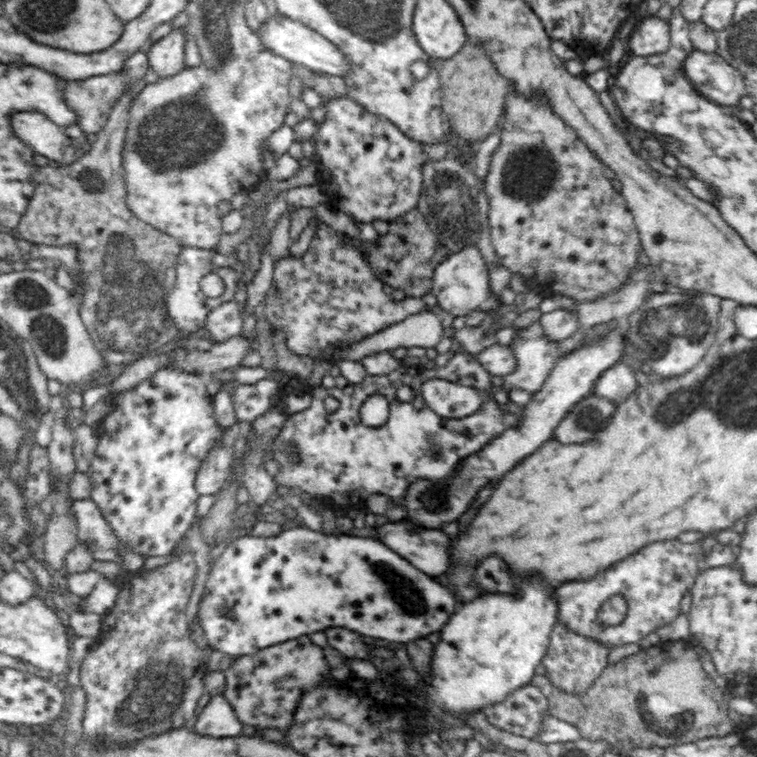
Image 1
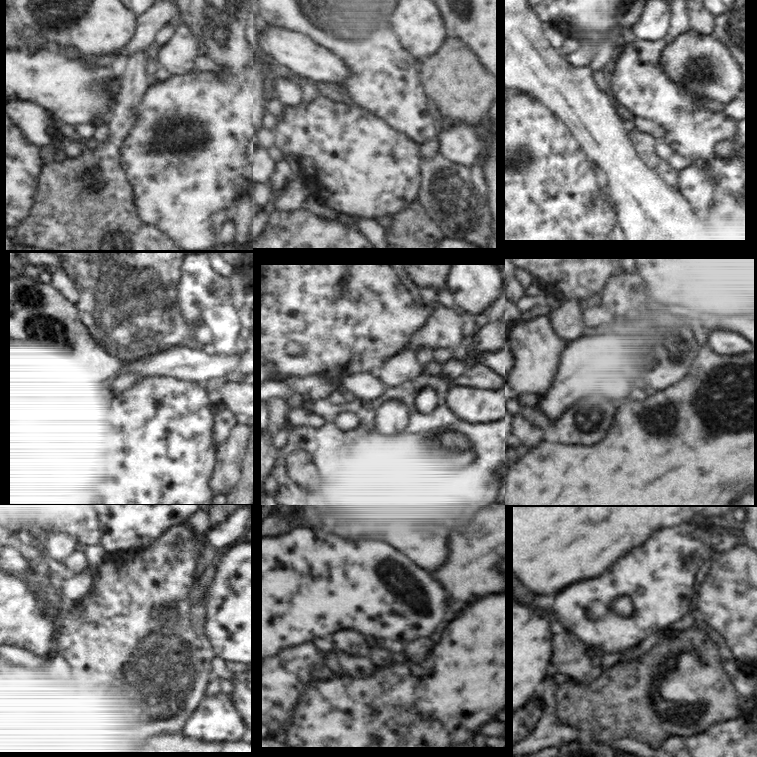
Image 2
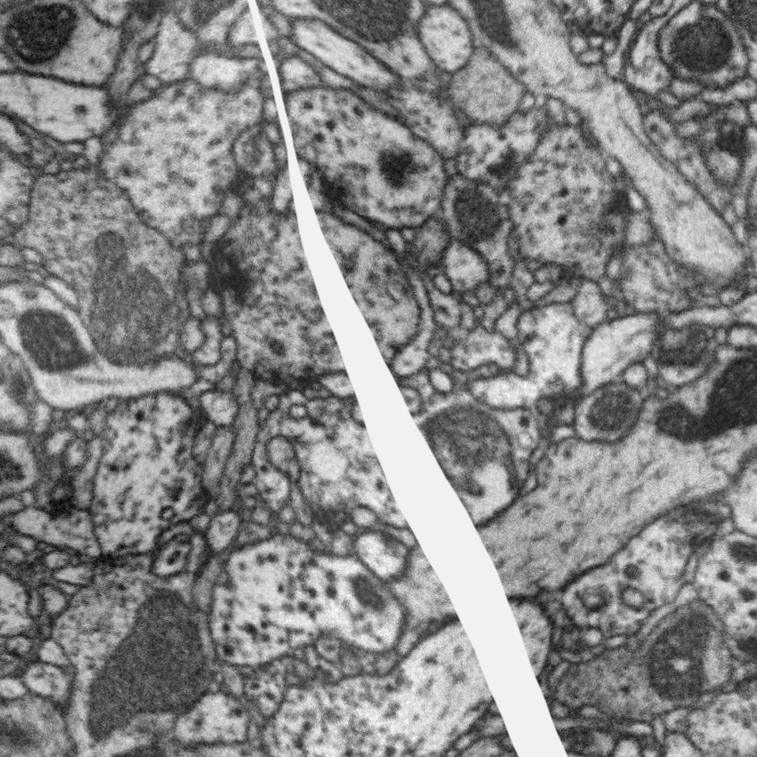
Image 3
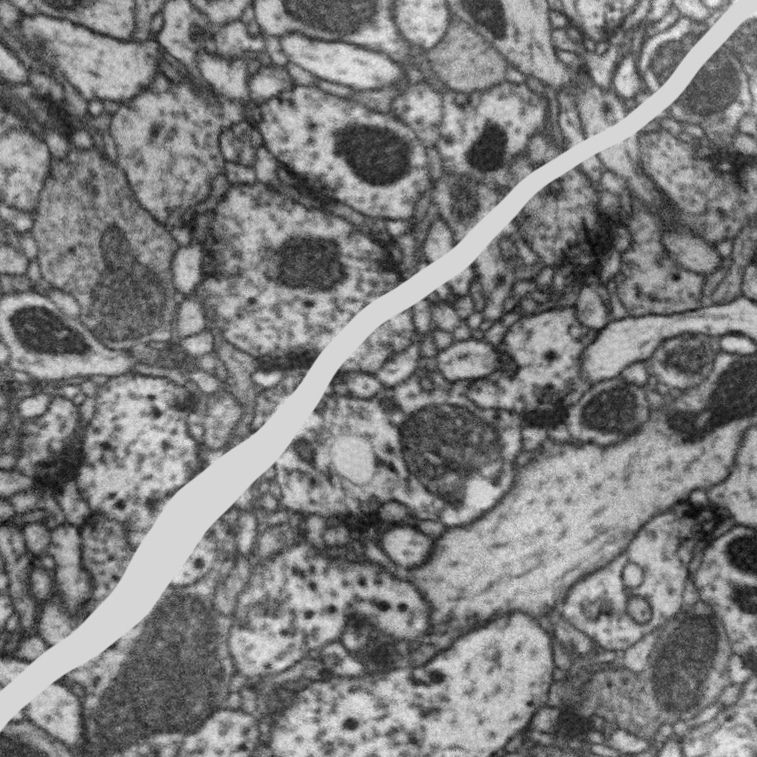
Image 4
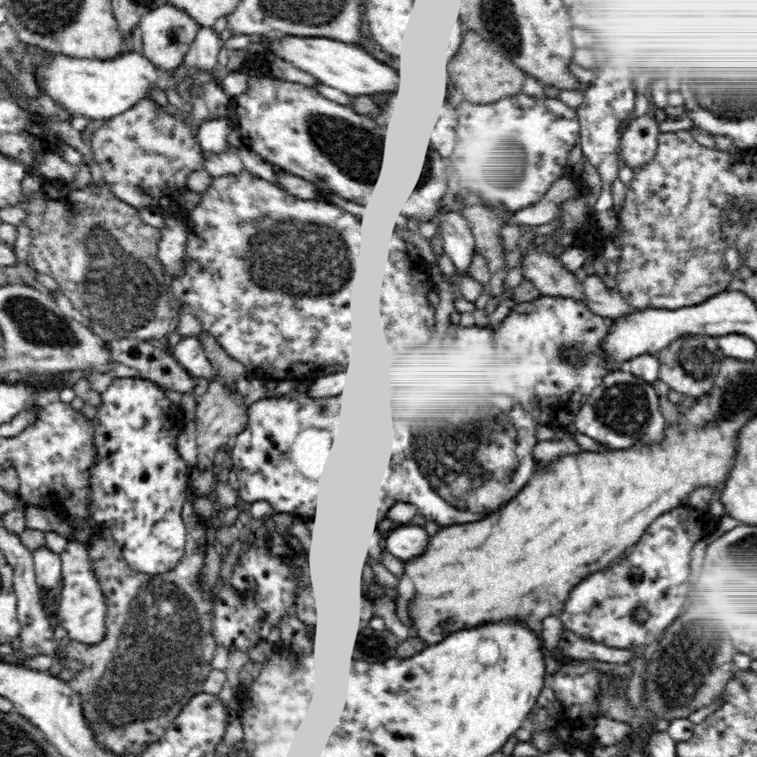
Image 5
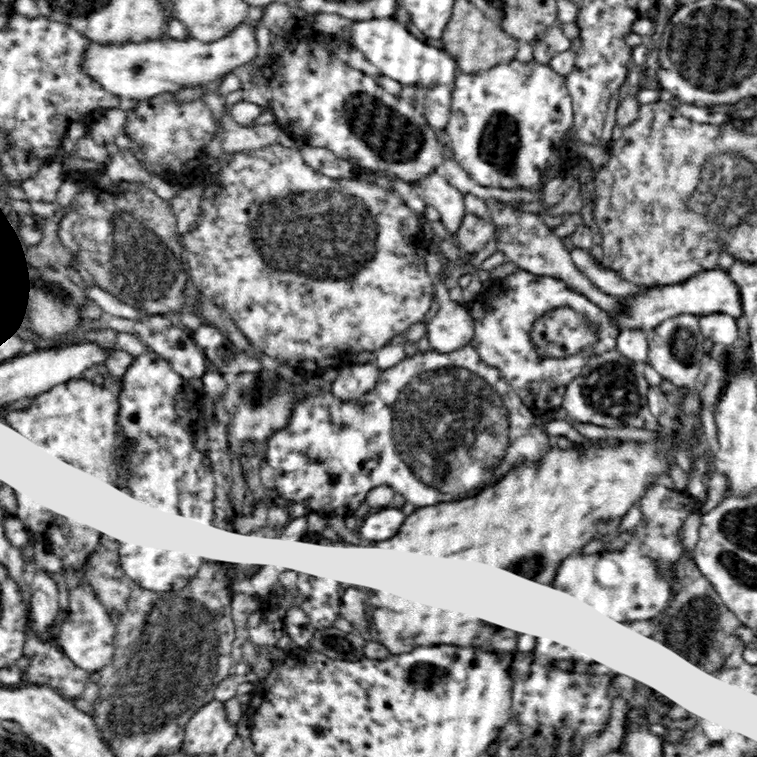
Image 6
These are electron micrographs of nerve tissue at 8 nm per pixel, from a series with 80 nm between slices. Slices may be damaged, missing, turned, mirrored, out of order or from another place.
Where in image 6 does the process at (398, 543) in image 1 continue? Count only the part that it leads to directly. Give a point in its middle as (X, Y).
(386, 524)

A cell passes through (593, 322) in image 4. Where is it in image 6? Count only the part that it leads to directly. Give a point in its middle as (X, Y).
(607, 281)

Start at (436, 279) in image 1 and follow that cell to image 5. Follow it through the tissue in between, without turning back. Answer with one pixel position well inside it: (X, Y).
(459, 243)

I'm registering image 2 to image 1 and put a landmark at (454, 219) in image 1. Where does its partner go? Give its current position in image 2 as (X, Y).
(454, 207)

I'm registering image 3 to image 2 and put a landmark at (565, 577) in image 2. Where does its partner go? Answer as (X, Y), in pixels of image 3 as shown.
(572, 569)

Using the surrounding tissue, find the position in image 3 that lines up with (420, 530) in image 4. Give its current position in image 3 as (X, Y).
(386, 535)

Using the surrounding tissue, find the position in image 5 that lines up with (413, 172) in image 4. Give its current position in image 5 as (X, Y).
(434, 181)

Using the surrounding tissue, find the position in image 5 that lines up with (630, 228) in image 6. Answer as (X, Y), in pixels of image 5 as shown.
(643, 251)

